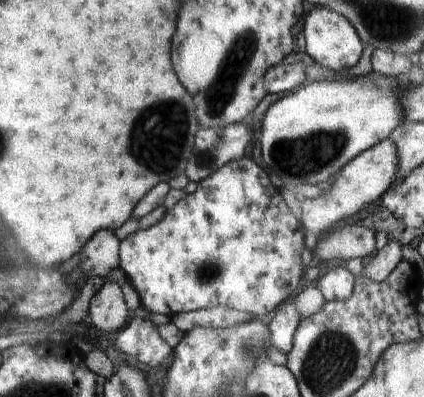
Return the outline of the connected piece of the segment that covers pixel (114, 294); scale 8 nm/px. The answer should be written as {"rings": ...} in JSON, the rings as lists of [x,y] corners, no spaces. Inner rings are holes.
{"rings":[[[105,280],[99,292],[87,303],[86,315],[92,317],[92,325],[99,330],[115,334],[126,324],[127,310],[120,284]]]}

